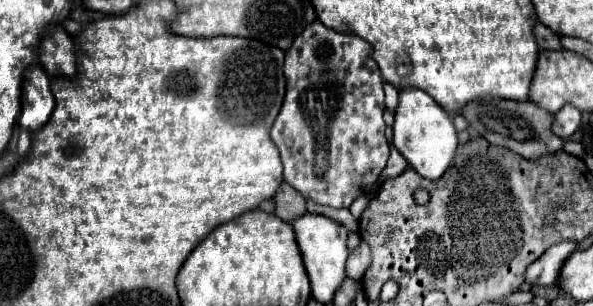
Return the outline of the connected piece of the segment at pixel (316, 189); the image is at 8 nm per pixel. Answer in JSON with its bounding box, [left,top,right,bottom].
[271,22,389,208]

